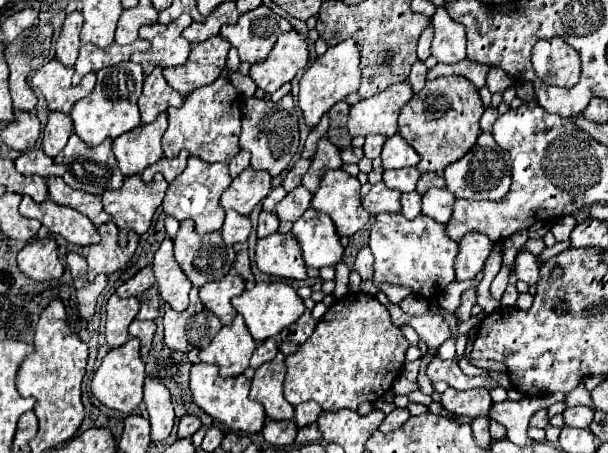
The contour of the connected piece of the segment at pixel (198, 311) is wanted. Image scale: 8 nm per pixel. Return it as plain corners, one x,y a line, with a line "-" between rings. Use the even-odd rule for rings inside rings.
192,288
190,306
184,312
174,312
170,306
164,310
164,342
172,350
202,350
212,342
220,328
220,320
202,306
196,288

